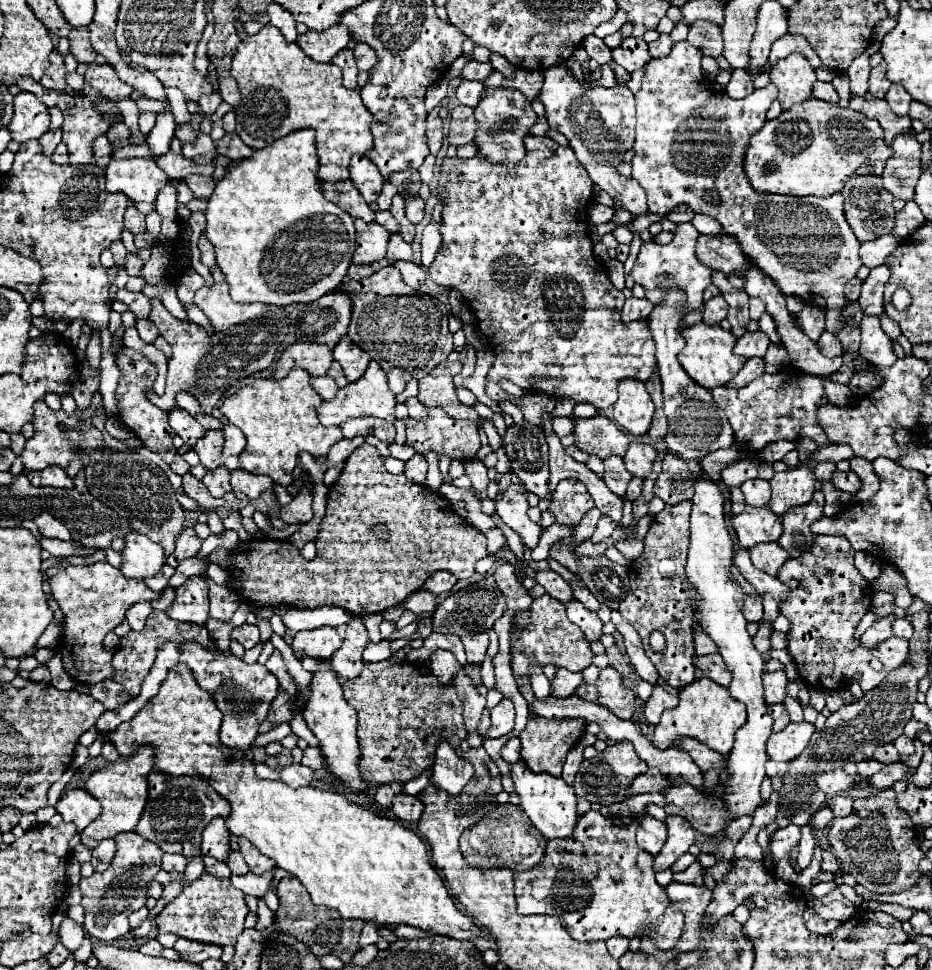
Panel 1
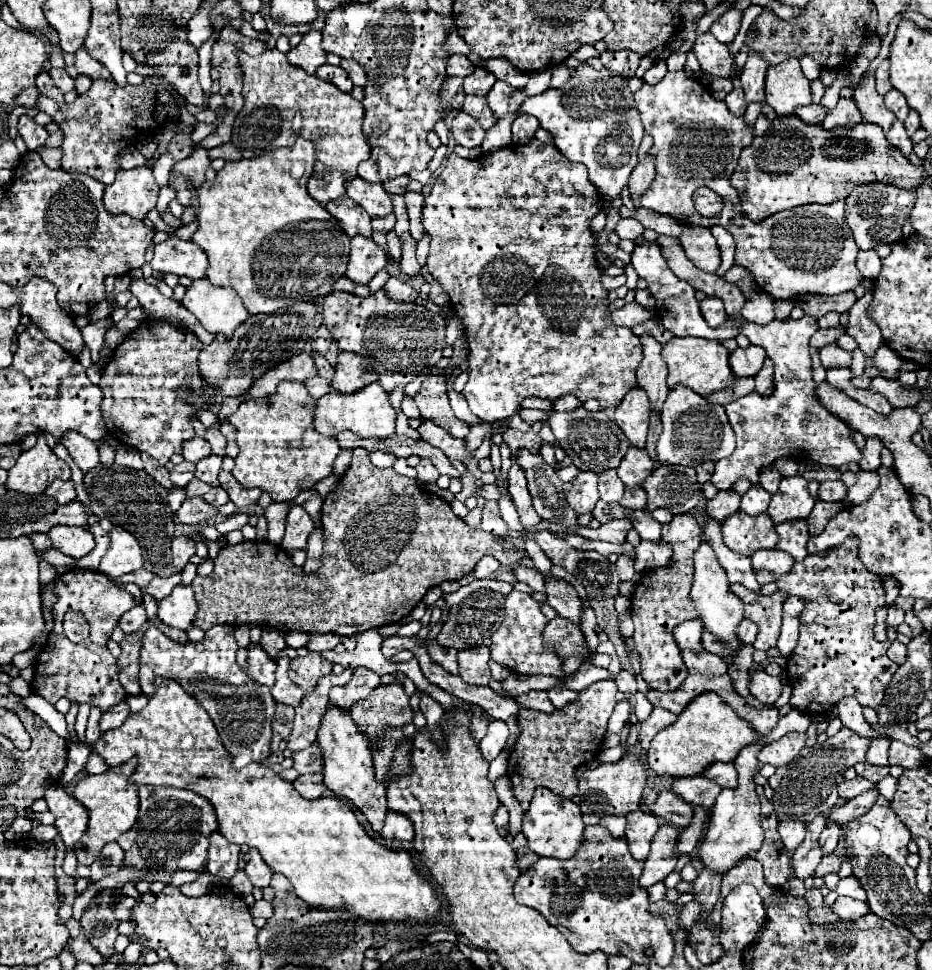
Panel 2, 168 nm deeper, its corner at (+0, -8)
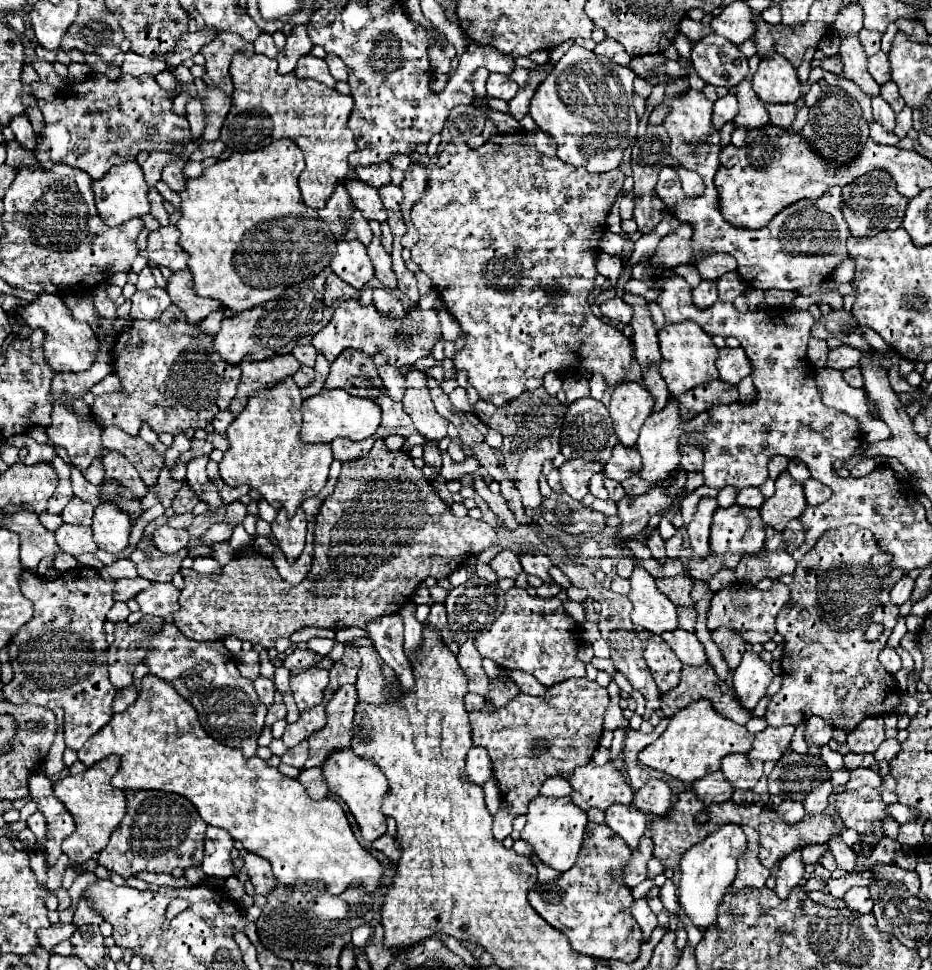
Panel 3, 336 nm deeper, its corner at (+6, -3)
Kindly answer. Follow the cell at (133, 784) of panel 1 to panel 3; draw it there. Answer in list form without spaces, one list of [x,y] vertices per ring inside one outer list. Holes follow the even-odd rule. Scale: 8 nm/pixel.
[[[107,758],[97,762],[93,768],[87,768],[83,774],[65,776],[63,780],[55,782],[53,790],[55,790],[55,796],[73,814],[75,826],[77,826],[77,830],[63,840],[63,852],[73,862],[83,864],[87,858],[91,858],[95,852],[99,852],[101,848],[107,846],[113,828],[125,816],[125,806],[127,806],[125,792],[111,786],[111,774],[107,768]]]

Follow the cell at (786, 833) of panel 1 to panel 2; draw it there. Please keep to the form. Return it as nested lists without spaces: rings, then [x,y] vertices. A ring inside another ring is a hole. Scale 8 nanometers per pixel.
[[[785,819],[777,825],[781,841],[787,851],[795,851],[795,847],[805,839],[805,823],[795,819]]]

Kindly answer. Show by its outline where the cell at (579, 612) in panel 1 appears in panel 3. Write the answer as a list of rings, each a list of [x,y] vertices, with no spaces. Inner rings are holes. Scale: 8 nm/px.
[[[527,552],[527,554],[521,554],[519,556],[521,560],[521,566],[527,574],[531,576],[539,576],[543,582],[549,582],[551,576],[549,576],[549,568],[553,566],[551,564],[551,558],[541,554],[541,552]]]

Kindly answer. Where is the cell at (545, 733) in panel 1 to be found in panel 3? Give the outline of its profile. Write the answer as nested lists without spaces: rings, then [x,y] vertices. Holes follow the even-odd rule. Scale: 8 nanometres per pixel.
[[[569,678],[553,688],[547,690],[545,696],[529,696],[519,694],[515,696],[505,708],[495,708],[491,714],[491,706],[485,704],[481,712],[471,712],[471,728],[473,728],[473,744],[485,746],[491,756],[493,776],[499,784],[499,790],[505,798],[505,802],[511,806],[509,810],[499,810],[493,818],[493,836],[497,840],[503,840],[511,834],[511,822],[517,814],[527,814],[527,804],[531,798],[535,798],[547,778],[563,776],[567,778],[577,766],[585,766],[593,752],[599,746],[599,738],[603,732],[603,716],[609,706],[611,698],[607,694],[607,688],[599,686],[595,680],[589,678]]]

